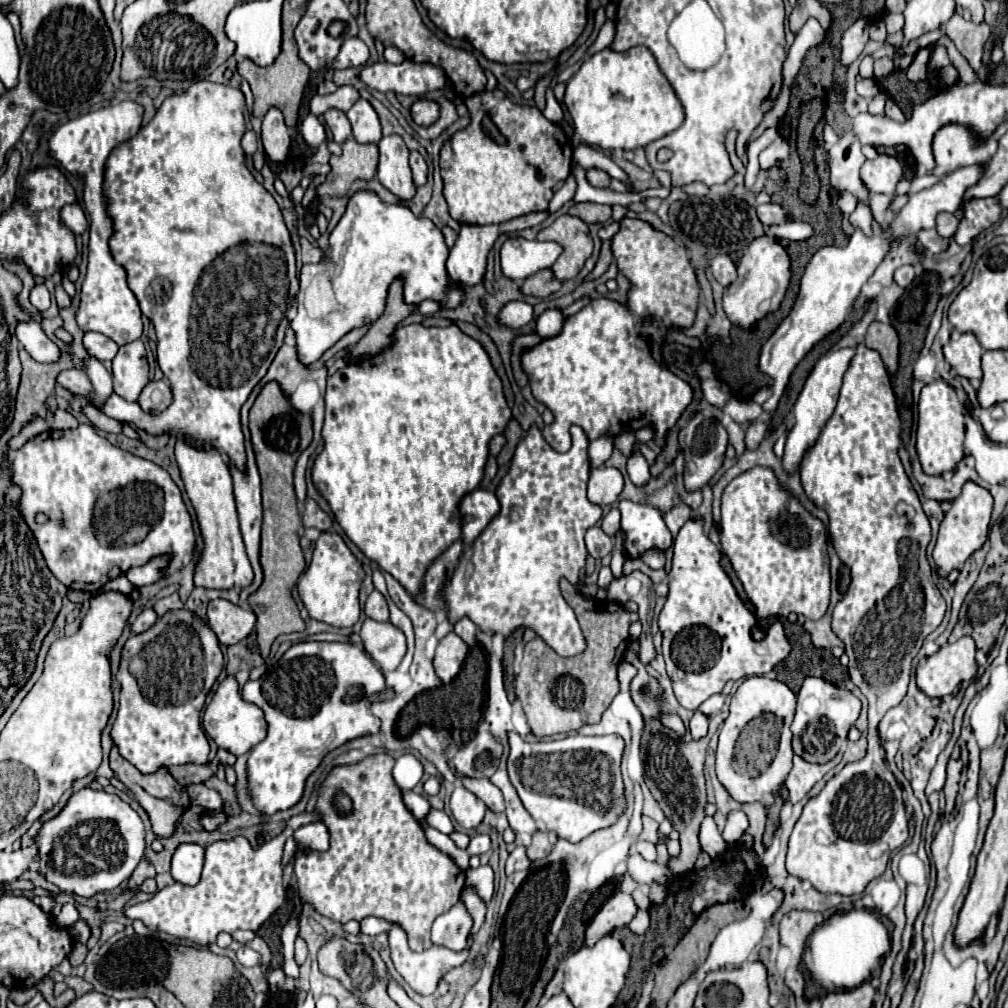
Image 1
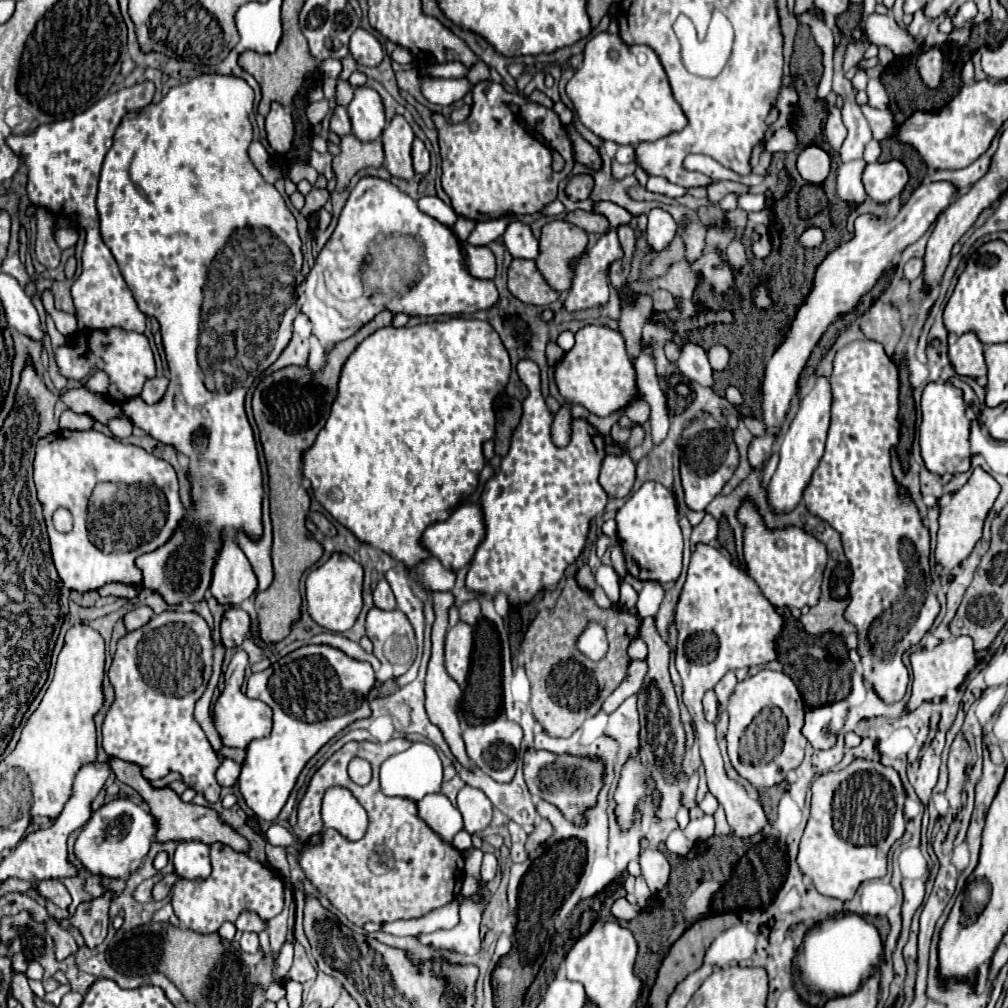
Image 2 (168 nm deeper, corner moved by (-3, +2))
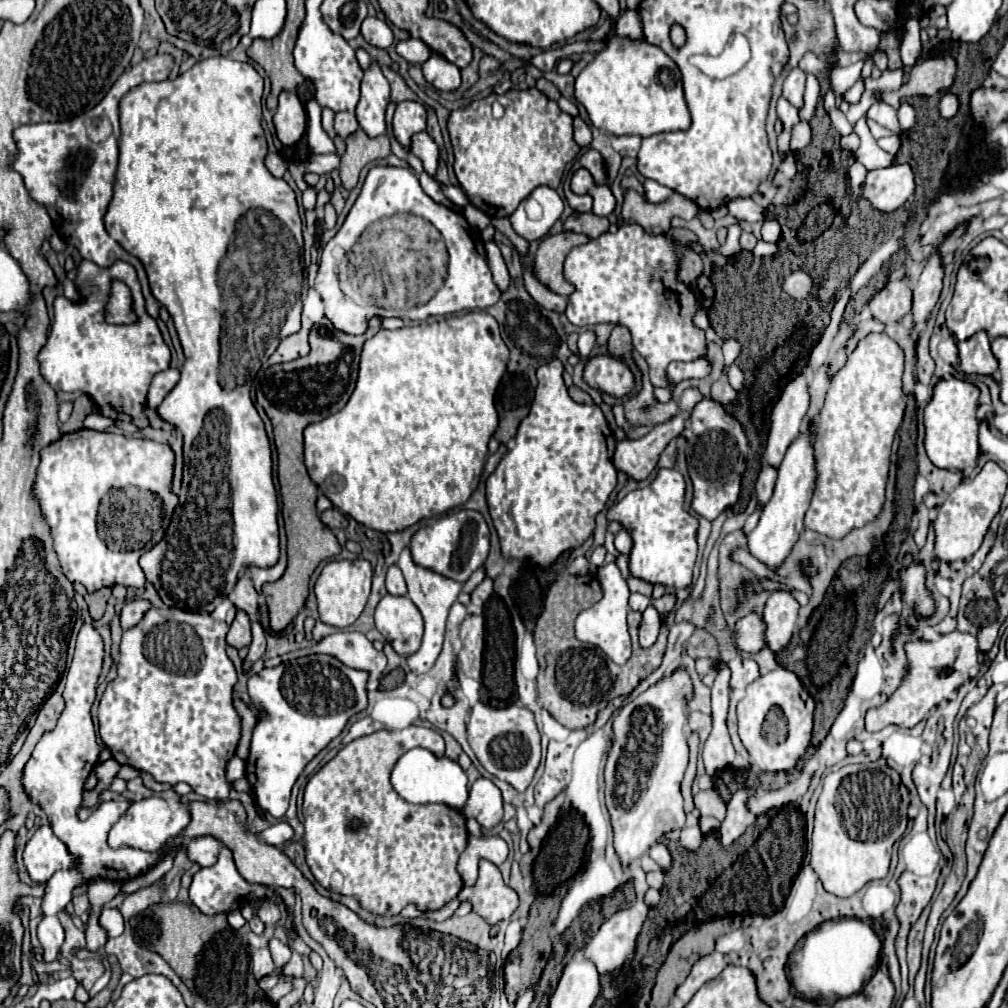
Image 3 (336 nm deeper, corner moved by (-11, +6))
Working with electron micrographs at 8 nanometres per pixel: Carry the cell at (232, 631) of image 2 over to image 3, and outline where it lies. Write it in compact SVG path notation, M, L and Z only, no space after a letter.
M238 610L234 622L232 622L230 630L228 630L226 642L228 642L230 646L234 646L234 648L240 650L240 648L248 646L250 640L252 640L252 636L250 636L250 618L248 618L248 614L244 614L242 610Z

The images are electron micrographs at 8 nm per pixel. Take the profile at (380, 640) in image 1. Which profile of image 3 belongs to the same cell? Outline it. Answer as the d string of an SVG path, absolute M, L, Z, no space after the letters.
M386 594L374 612L376 628L394 648L396 654L408 658L416 654L424 634L420 610L406 596Z

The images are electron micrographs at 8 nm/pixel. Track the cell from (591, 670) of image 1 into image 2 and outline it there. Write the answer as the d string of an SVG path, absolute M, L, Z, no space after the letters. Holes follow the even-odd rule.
M566 578L554 610L542 610L532 620L522 640L524 650L532 650L532 660L526 664L526 674L532 682L530 706L536 720L550 736L572 736L586 718L600 712L602 702L628 676L628 646L638 636L638 628L638 616L632 616L620 608L600 608L588 590L582 590L574 578ZM592 618L606 618L606 634L610 638L610 650L600 662L586 658L574 646L576 636Z

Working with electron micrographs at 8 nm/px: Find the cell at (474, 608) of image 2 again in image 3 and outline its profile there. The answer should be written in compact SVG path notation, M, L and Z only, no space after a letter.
M486 578L486 580L482 580L482 584L470 594L470 596L472 596L472 604L474 604L474 606L482 606L482 604L490 598L490 594L492 594L492 580Z

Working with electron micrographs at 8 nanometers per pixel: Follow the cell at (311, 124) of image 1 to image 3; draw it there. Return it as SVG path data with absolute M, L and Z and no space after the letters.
M332 152L328 156L312 156L308 160L308 170L316 172L316 174L324 174L330 172L332 168L338 168L338 154Z

